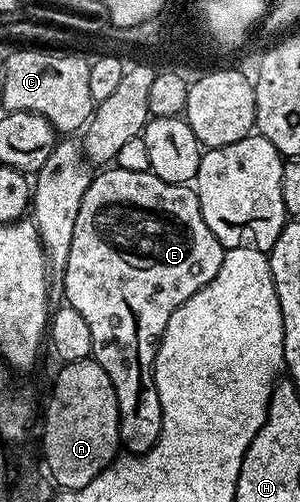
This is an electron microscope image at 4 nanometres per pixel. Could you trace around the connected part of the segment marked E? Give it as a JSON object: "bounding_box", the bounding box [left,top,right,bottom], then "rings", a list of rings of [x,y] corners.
{"bounding_box":[63,168,225,454],"rings":[[[104,168],[93,177],[82,208],[78,208],[78,221],[74,224],[74,240],[70,240],[63,278],[63,299],[78,309],[90,326],[92,355],[106,368],[106,376],[114,384],[114,396],[120,413],[120,446],[130,454],[144,454],[160,438],[162,408],[152,375],[156,347],[164,335],[170,316],[194,292],[198,292],[222,268],[225,248],[206,228],[202,208],[191,185],[167,182],[146,169],[130,172],[119,168]]]}

